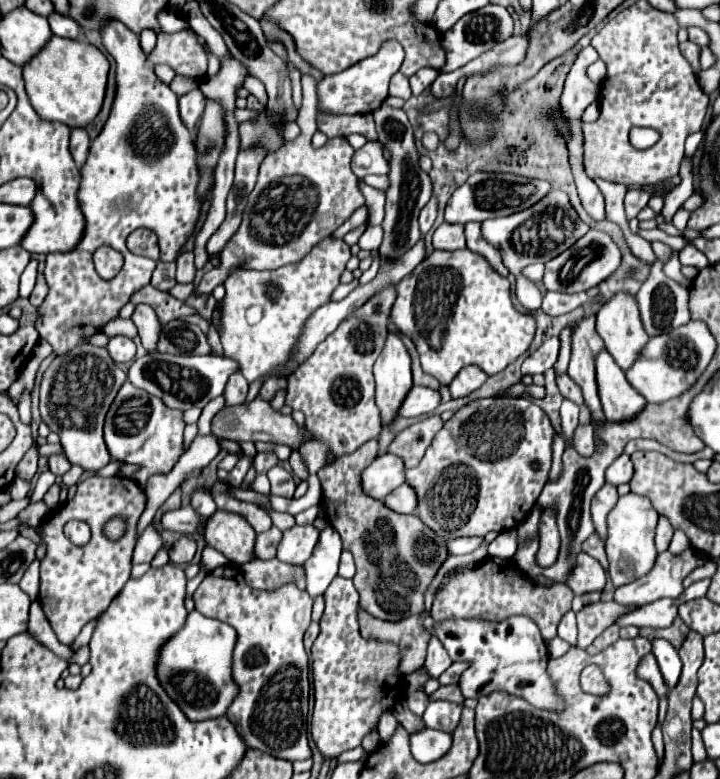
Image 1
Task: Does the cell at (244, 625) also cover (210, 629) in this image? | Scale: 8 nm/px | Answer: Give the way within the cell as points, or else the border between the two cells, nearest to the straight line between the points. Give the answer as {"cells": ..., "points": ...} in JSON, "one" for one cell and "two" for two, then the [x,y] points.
{"cells":"two","points":[[195,610],[207,618],[226,622],[235,629],[236,647],[234,647],[233,652],[232,677],[236,684],[237,693],[229,707]]}

